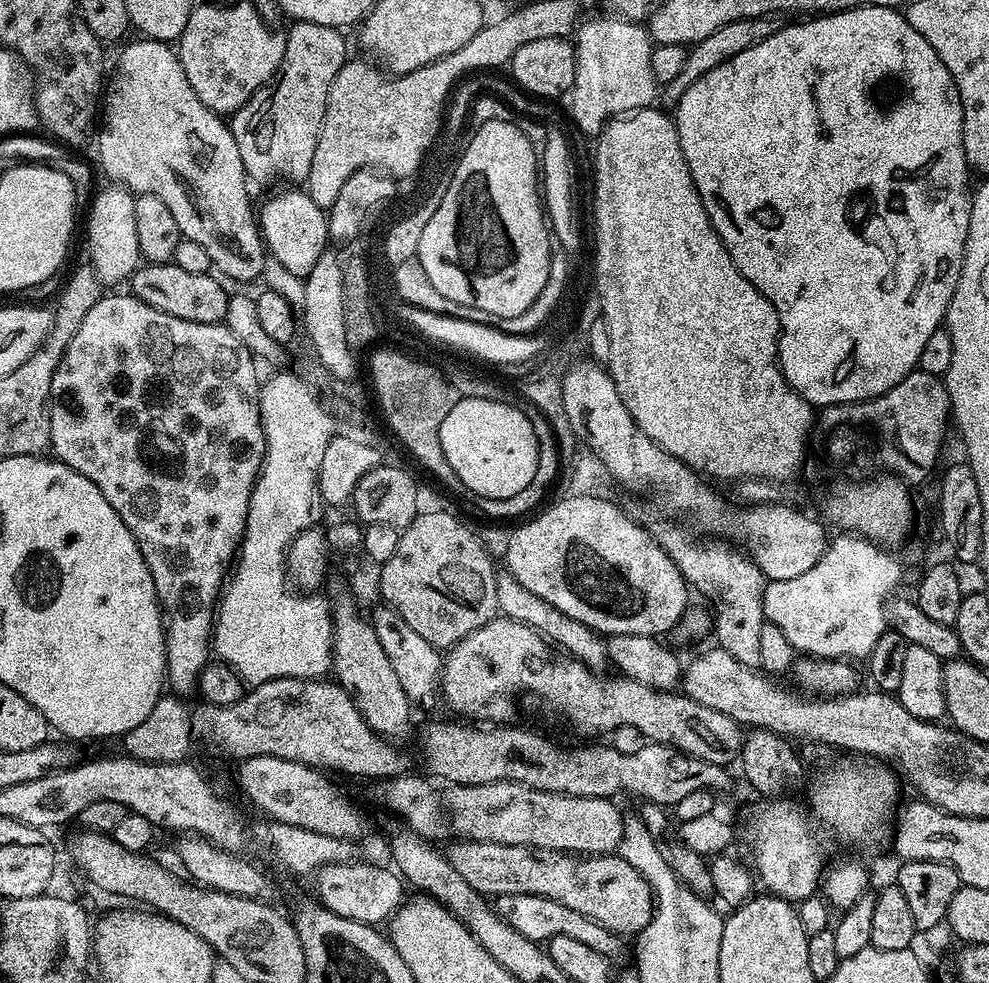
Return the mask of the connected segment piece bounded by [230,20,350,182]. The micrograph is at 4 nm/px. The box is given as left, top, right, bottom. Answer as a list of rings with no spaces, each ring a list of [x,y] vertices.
[[[305,20],[293,23],[291,27],[286,32],[286,50],[282,54],[282,62],[276,67],[275,77],[230,116],[232,137],[234,142],[238,142],[238,154],[242,154],[245,173],[252,182],[256,180],[307,181],[310,162],[314,162],[314,150],[318,147],[318,134],[322,130],[322,122],[326,114],[326,98],[330,94],[330,82],[334,82],[334,74],[342,70],[342,66],[350,56],[348,44],[344,41],[345,33],[339,28],[318,26],[314,22]]]

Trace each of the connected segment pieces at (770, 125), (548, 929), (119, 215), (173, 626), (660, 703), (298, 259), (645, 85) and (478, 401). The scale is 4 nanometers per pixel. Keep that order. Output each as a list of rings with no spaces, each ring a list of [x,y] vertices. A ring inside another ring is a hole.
[[[866,6],[865,8],[848,8],[845,12],[820,14],[815,18],[801,20],[804,20],[801,24],[788,24],[785,28],[777,27],[770,34],[770,38],[758,42],[758,46],[750,46],[750,50],[742,50],[742,54],[734,54],[734,58],[730,58],[726,62],[714,66],[706,74],[702,74],[702,78],[698,78],[698,82],[694,82],[694,86],[690,86],[680,95],[679,100],[675,101],[674,108],[676,108],[676,112],[674,111],[674,119],[680,145],[682,146],[682,154],[686,158],[686,166],[694,178],[694,186],[706,206],[706,214],[710,218],[714,230],[720,236],[720,241],[726,246],[734,266],[771,302],[778,314],[781,330],[778,341],[778,363],[781,372],[784,374],[785,382],[804,401],[813,406],[849,404],[859,400],[872,400],[875,396],[886,394],[886,390],[898,386],[898,382],[902,382],[902,378],[906,378],[911,372],[917,371],[926,342],[929,341],[930,336],[935,331],[942,328],[948,315],[950,298],[954,298],[954,290],[958,286],[958,278],[964,261],[964,247],[966,246],[966,234],[970,226],[970,210],[972,209],[973,197],[970,184],[968,188],[970,169],[966,162],[966,154],[962,150],[962,102],[958,94],[958,86],[954,86],[954,78],[950,78],[950,70],[946,70],[946,66],[942,66],[942,58],[938,58],[938,54],[934,54],[934,46],[930,46],[930,42],[926,42],[926,38],[922,38],[922,34],[918,34],[918,30],[914,30],[914,26],[910,26],[908,17],[903,11],[894,8],[883,8],[882,6]],[[891,76],[896,80],[900,80],[901,86],[904,87],[904,93],[901,94],[900,100],[894,101],[889,108],[879,108],[876,105],[875,98],[872,97],[872,91],[883,80],[888,80]]]
[[[506,894],[497,896],[494,900],[494,909],[501,918],[518,934],[526,934],[526,938],[537,942],[547,942],[555,936],[574,938],[584,945],[590,946],[590,950],[598,950],[598,954],[609,958],[616,958],[620,952],[621,937],[615,936],[610,930],[598,926],[586,914],[578,914],[578,910],[570,910],[570,906],[562,906],[562,902],[554,902],[550,898],[542,898],[534,894]]]
[[[107,186],[95,193],[91,197],[90,206],[92,209],[88,212],[88,256],[90,266],[95,269],[96,276],[99,277],[101,285],[120,284],[131,281],[136,269],[142,263],[140,247],[138,246],[138,226],[134,222],[134,206],[136,205],[136,196],[129,192],[123,186]]]
[[[104,294],[98,302],[94,302],[90,314],[82,318],[82,326],[78,326],[74,338],[70,338],[64,357],[58,362],[58,370],[52,379],[51,451],[55,459],[78,470],[78,474],[90,478],[90,482],[94,482],[94,486],[102,490],[102,498],[106,498],[106,502],[114,506],[118,518],[126,522],[130,534],[135,538],[138,550],[152,572],[154,590],[160,603],[160,614],[164,617],[166,684],[173,693],[184,698],[188,698],[191,692],[193,695],[197,691],[196,683],[200,672],[210,659],[212,629],[220,593],[240,550],[240,539],[244,536],[250,498],[256,485],[256,477],[259,476],[260,468],[264,464],[264,451],[268,448],[260,417],[262,380],[261,377],[256,377],[256,367],[258,364],[252,352],[246,350],[246,346],[242,346],[242,342],[238,342],[234,334],[230,334],[230,330],[224,323],[186,322],[186,318],[174,318],[174,314],[166,314],[162,310],[154,310],[154,306],[146,306],[146,302],[142,302],[137,296]]]
[[[497,615],[496,619],[486,622],[478,630],[466,634],[453,648],[447,649],[440,669],[440,692],[456,712],[464,716],[477,716],[480,722],[512,722],[516,716],[515,696],[525,692],[533,696],[540,704],[545,704],[552,712],[561,712],[568,724],[573,724],[580,732],[596,738],[599,732],[610,734],[622,725],[634,726],[642,730],[645,741],[653,744],[665,744],[668,748],[677,748],[694,758],[702,758],[706,762],[714,762],[725,766],[731,765],[740,755],[740,747],[744,745],[745,729],[734,722],[722,710],[710,710],[710,706],[702,706],[702,702],[694,702],[689,696],[679,691],[659,692],[650,686],[642,686],[642,682],[634,682],[619,674],[600,674],[576,660],[570,655],[560,655],[554,651],[540,633],[522,622],[514,622],[510,618]]]
[[[288,186],[285,192],[276,192],[264,205],[258,208],[260,235],[264,237],[265,249],[271,259],[282,262],[290,274],[306,277],[314,270],[314,262],[329,247],[328,217],[325,209],[318,207],[307,191]]]
[[[615,14],[596,16],[579,25],[574,32],[574,47],[576,49],[576,73],[570,99],[572,99],[572,120],[580,132],[585,132],[589,138],[595,137],[609,120],[637,112],[640,108],[651,108],[658,100],[658,85],[654,78],[654,70],[650,66],[654,41],[648,35],[648,29],[643,23],[626,20]]]
[[[466,397],[454,406],[450,414],[442,421],[440,430],[442,452],[446,462],[454,470],[460,480],[460,488],[469,488],[474,495],[484,500],[501,500],[514,498],[518,490],[526,490],[536,473],[538,466],[538,438],[534,434],[534,426],[530,418],[519,407],[506,405],[502,400]]]

